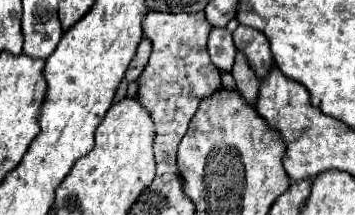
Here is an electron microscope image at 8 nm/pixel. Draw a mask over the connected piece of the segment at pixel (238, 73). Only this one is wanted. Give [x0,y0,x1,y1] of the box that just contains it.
[232,53,260,105]

